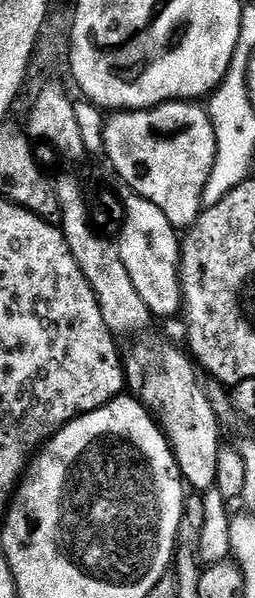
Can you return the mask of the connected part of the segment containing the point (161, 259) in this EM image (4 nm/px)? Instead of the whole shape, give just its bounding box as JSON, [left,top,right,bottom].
[118,194,182,316]

